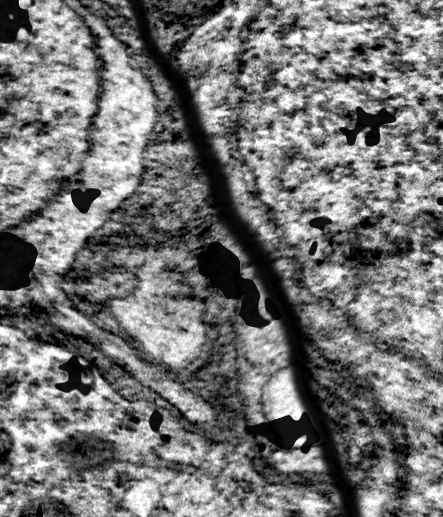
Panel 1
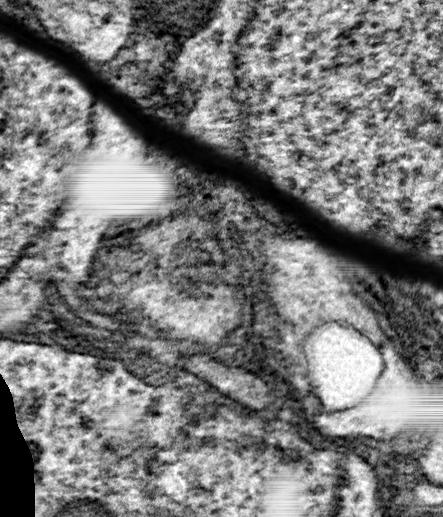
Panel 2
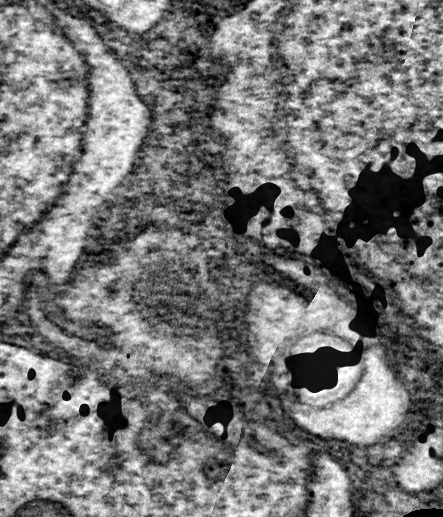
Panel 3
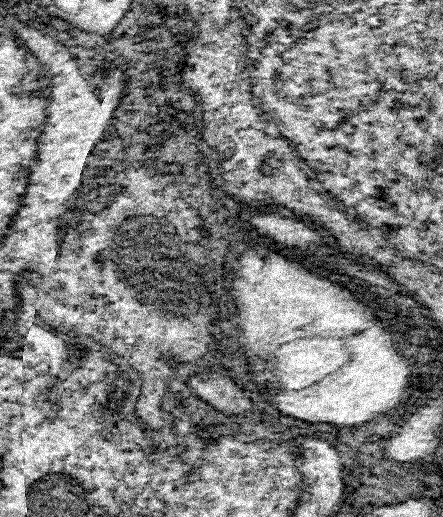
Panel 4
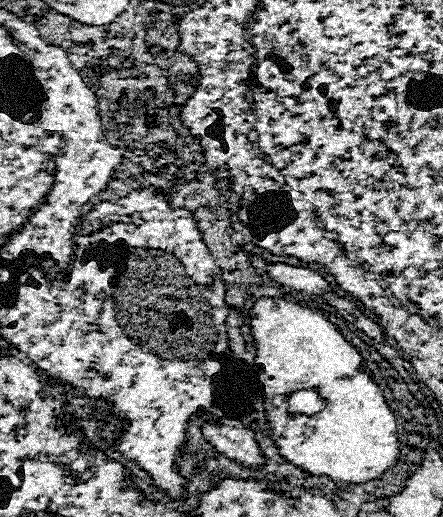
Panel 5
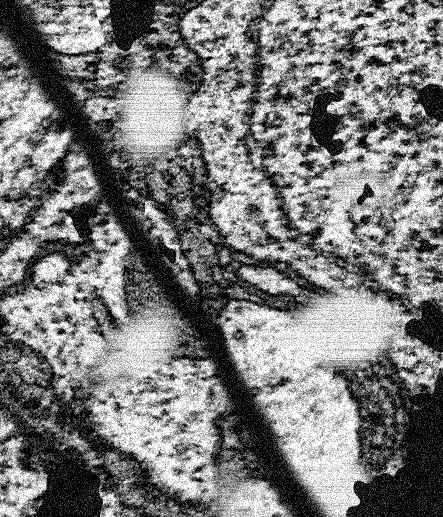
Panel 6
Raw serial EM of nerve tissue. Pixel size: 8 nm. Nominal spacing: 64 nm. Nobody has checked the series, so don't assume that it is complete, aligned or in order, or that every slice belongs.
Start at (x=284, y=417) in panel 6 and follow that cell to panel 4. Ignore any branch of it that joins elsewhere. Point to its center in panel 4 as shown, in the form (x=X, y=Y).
(x=277, y=304)

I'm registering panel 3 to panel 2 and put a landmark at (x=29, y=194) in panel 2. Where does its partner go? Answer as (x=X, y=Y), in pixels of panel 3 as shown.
(x=22, y=193)

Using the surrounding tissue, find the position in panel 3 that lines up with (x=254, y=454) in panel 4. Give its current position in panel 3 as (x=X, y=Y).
(x=266, y=466)

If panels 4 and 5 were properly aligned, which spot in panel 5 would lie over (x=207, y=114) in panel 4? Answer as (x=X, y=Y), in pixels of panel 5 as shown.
(x=197, y=156)

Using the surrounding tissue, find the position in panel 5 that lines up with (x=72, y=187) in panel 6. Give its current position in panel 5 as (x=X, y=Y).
(x=63, y=189)

